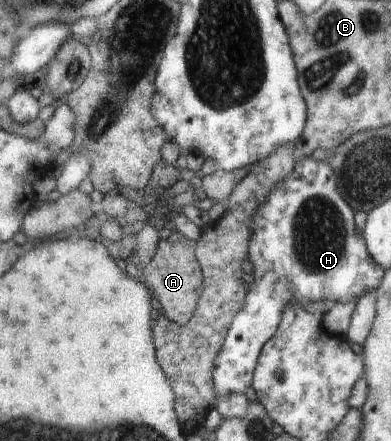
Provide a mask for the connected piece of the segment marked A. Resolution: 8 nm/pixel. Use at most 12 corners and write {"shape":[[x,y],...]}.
{"shape":[[172,228],[141,271],[178,325],[203,292],[195,242]]}

